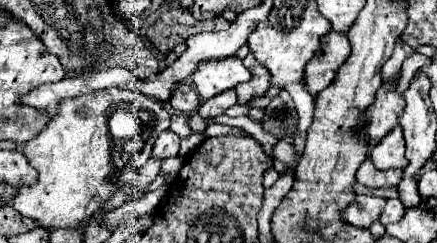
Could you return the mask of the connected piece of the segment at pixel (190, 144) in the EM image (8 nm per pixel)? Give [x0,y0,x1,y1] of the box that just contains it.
[180,133,206,159]

